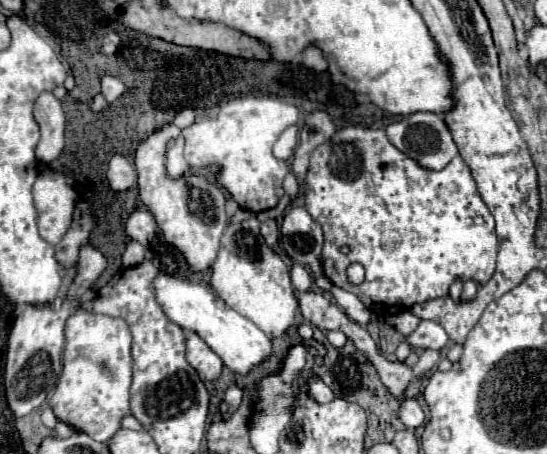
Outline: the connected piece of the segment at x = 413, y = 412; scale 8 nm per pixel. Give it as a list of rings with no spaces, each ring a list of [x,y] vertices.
[[[402,399],[398,407],[398,419],[404,423],[404,427],[414,431],[424,423],[424,411],[416,399]]]

